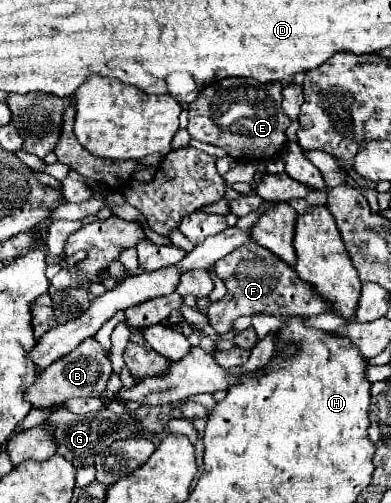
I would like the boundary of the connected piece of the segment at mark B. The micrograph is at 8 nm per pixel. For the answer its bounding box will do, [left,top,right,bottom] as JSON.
[25,337,113,409]

